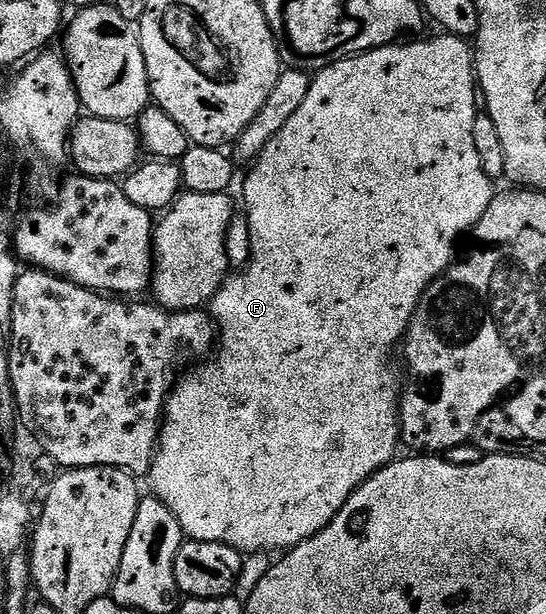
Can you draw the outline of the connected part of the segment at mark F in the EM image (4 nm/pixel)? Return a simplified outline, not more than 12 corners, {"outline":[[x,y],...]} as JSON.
{"outline":[[471,42],[317,70],[148,474],[189,540],[319,533],[496,195]]}

